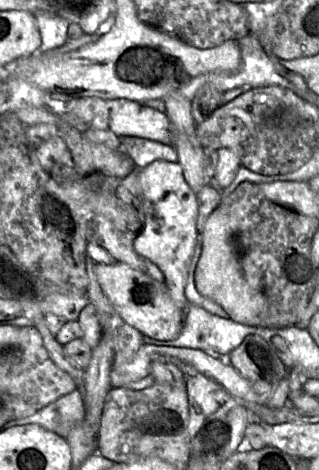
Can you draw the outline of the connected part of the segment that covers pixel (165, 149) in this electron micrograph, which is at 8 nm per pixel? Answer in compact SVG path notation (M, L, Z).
M133 136L121 138L125 153L139 169L156 160L178 161L177 150L171 144Z

